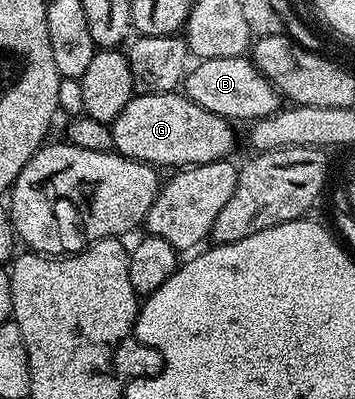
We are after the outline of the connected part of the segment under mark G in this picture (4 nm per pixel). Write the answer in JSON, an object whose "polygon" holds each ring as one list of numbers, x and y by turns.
{"polygon":[[179,91,133,95,132,100,126,102,126,110,118,114,110,127,113,149,120,155,167,170,227,160,236,144,236,132,232,129,235,127,230,121,204,110]]}

